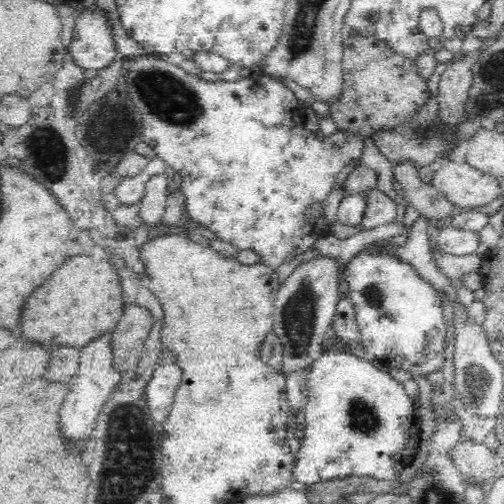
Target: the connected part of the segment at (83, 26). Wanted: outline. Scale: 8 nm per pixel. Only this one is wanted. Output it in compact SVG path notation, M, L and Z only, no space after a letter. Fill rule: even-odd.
M90 10L80 14L73 35L68 54L79 69L99 74L115 62L117 47L102 13Z

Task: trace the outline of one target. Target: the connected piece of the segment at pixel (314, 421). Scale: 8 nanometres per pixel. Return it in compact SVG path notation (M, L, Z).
M340 353L335 355L320 355L312 364L311 371L308 375L308 398L307 403L304 406L305 423L300 436L302 437L301 447L297 452L297 465L295 466L295 474L299 482L306 485L313 485L324 481L329 481L334 478L342 476L376 476L380 480L394 480L399 478L402 470L409 464L410 456L412 456L416 449L416 442L412 442L414 438L418 438L419 425L417 419L412 414L412 403L410 399L406 397L406 391L402 387L402 383L399 383L390 374L374 367L371 362L365 359L358 359L348 353Z

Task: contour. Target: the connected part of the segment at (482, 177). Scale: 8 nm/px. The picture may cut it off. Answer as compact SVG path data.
M442 160L433 166L434 178L430 185L443 193L455 206L480 208L498 196L498 182L488 174L479 172L469 164Z

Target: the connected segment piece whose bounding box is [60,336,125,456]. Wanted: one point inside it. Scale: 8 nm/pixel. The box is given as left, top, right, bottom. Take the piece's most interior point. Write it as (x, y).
(89, 390)

